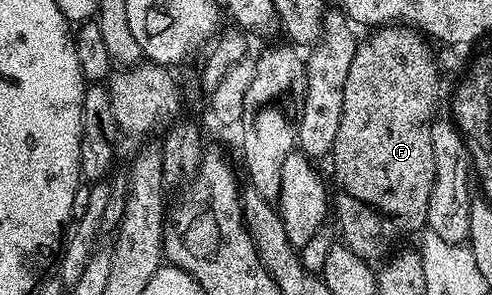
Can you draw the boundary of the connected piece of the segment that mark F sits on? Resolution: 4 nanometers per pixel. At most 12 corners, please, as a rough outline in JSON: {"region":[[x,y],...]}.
{"region":[[414,26],[364,37],[335,161],[342,241],[427,226],[441,66]]}

